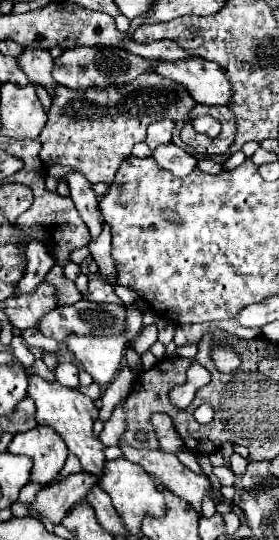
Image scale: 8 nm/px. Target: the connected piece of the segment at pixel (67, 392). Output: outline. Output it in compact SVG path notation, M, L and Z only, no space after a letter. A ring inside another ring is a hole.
M29 376L29 398L37 404L37 424L53 426L65 440L67 448L81 460L83 470L89 474L103 474L105 444L99 438L93 438L93 422L99 418L99 410L93 406L93 400L73 388L61 386L59 382L49 384L41 376Z

